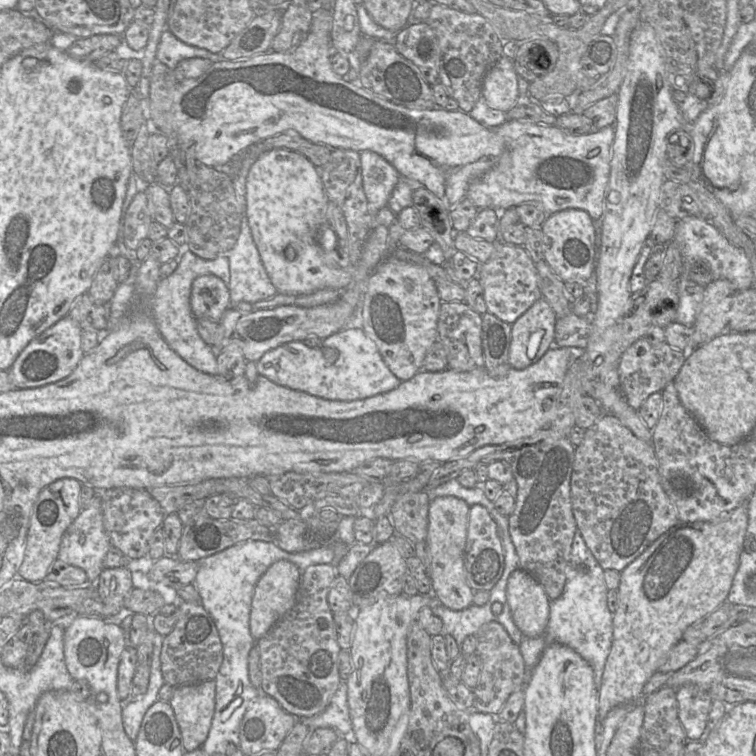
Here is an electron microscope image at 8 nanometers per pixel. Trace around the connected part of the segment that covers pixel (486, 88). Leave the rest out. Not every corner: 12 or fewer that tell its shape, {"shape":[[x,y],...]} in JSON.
{"shape":[[502,56],[484,76],[482,96],[508,112],[519,97],[513,61]]}

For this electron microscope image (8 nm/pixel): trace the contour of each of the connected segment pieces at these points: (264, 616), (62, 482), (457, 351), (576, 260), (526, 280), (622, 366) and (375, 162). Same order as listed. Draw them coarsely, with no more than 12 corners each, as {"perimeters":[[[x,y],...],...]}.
{"perimeters":[[[272,564],[252,599],[256,642],[295,604],[301,571]],[[62,478],[33,504],[18,578],[45,580],[79,515],[81,483]],[[464,301],[441,302],[447,368],[484,367],[482,319]],[[575,208],[547,214],[544,260],[563,282],[594,270],[594,227]],[[523,246],[479,264],[487,312],[510,325],[541,297]],[[644,337],[617,365],[620,390],[638,411],[675,379],[685,353]],[[360,153],[363,190],[374,217],[400,179],[381,155]]]}

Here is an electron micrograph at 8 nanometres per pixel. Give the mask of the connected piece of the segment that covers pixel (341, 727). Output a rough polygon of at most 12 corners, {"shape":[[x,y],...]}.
{"shape":[[346,681],[320,714],[297,719],[311,731],[332,728],[356,742]]}

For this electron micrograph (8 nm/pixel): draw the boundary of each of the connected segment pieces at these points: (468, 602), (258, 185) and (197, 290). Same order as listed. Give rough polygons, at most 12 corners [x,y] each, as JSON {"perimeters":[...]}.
{"perimeters":[[[432,499],[426,544],[432,594],[473,604],[464,565],[470,506]],[[285,148],[247,175],[247,217],[278,293],[343,291],[319,243],[318,168]],[[215,275],[192,283],[195,319],[219,322],[231,306],[229,287]]]}

